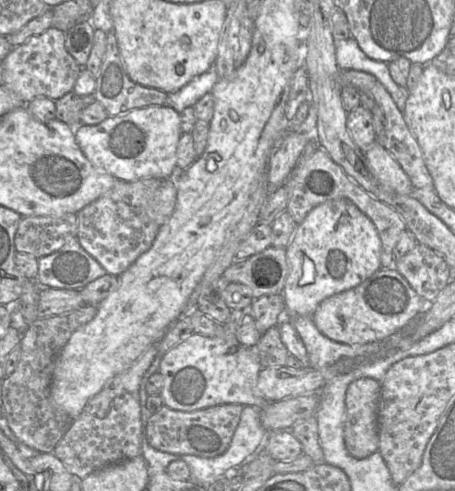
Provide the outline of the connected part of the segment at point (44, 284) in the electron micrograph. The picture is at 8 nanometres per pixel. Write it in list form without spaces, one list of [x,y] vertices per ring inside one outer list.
[[[73,238],[61,249],[38,258],[36,283],[42,288],[80,290],[107,272]]]

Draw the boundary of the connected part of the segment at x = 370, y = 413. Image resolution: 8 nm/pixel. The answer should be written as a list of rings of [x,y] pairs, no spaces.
[[[372,378],[357,379],[347,388],[344,442],[348,453],[354,458],[366,458],[379,449],[380,392],[380,382]]]

